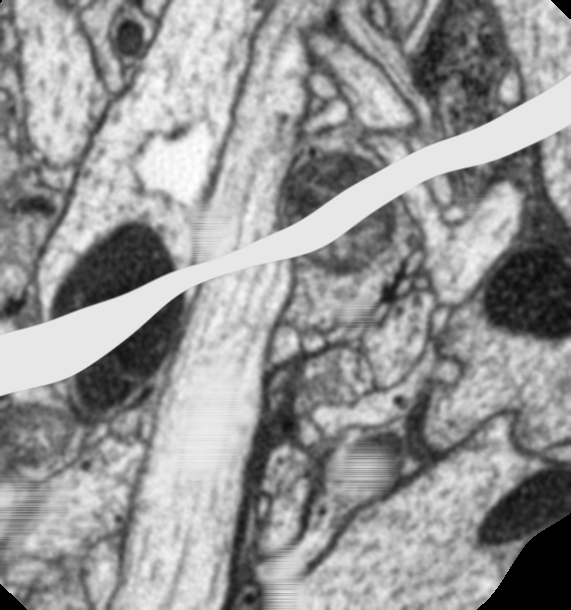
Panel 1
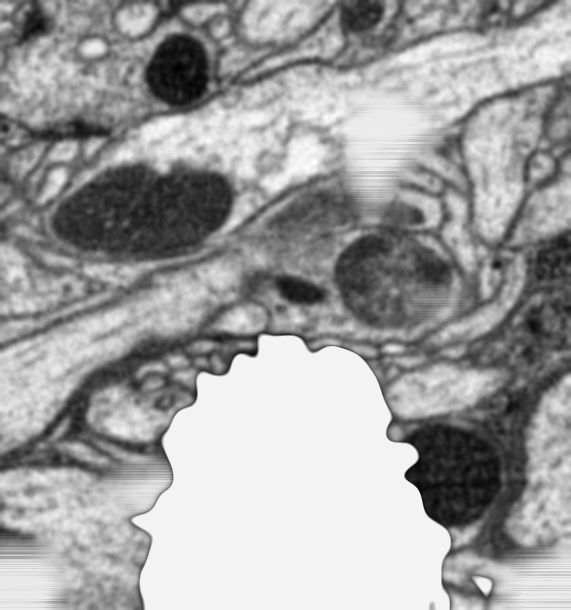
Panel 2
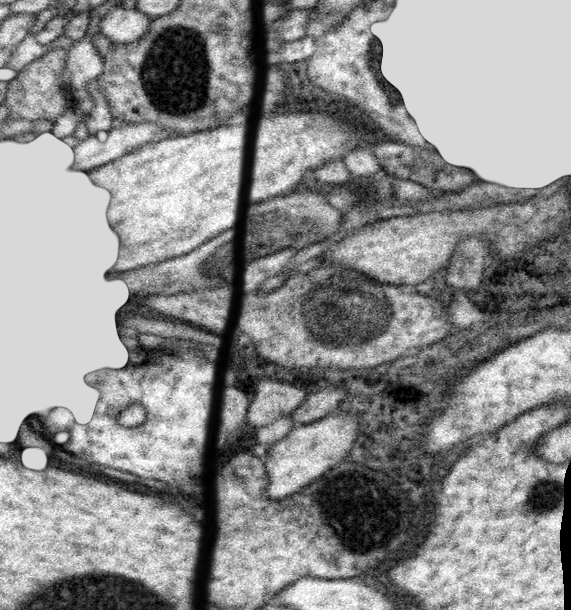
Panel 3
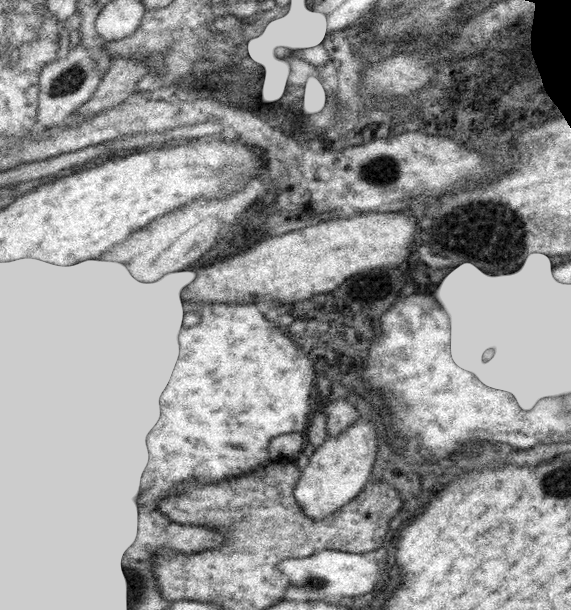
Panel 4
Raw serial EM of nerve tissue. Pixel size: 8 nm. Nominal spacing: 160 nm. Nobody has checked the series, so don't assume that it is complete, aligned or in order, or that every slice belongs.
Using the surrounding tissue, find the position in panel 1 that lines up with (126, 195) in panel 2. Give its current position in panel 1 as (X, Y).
(105, 364)

